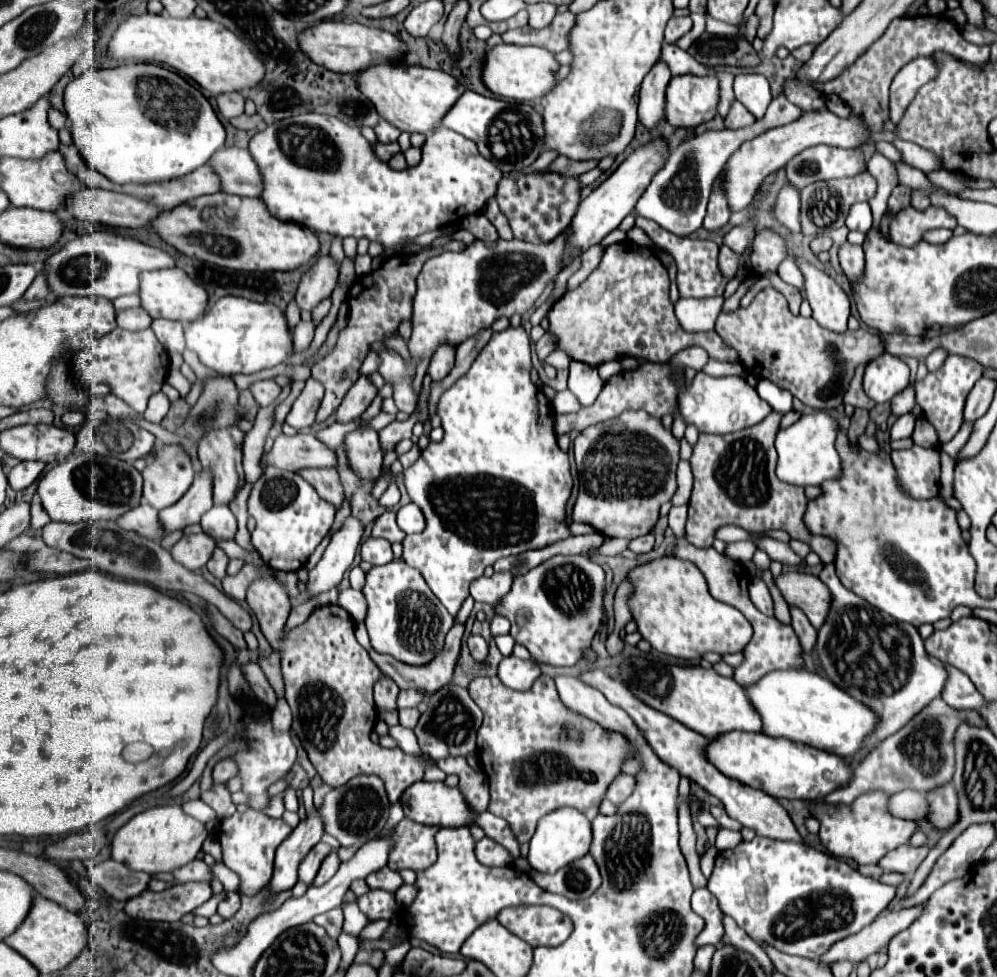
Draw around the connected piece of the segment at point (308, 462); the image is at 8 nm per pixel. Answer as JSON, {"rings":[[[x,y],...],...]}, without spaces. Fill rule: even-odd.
{"rings":[[[297,433],[293,437],[279,435],[273,443],[273,449],[263,455],[261,465],[273,463],[285,471],[303,471],[303,469],[337,469],[337,451],[327,447],[313,435]]]}

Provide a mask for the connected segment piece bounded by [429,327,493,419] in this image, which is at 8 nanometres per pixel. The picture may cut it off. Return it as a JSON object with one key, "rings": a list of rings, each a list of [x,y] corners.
{"rings":[[[485,327],[481,329],[477,335],[465,339],[459,347],[457,347],[457,355],[455,355],[455,365],[451,369],[451,373],[441,379],[441,383],[431,383],[431,399],[429,399],[429,419],[435,415],[435,403],[437,399],[443,395],[443,391],[447,391],[461,375],[465,375],[465,371],[471,367],[471,363],[475,361],[475,357],[479,355],[479,351],[489,343],[493,329]]]}

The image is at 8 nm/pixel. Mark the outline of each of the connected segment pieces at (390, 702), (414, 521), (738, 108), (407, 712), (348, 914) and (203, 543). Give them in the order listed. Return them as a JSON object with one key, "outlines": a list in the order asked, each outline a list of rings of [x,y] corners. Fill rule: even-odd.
{"outlines":[[[[381,675],[375,683],[375,703],[379,709],[397,709],[395,707],[395,699],[397,699],[397,693],[399,693],[399,687],[393,683],[393,679],[389,679],[387,675]]],[[[407,503],[397,511],[397,525],[405,533],[421,533],[425,529],[425,517],[415,503]]],[[[733,103],[729,115],[725,117],[725,129],[741,129],[741,127],[749,127],[755,123],[755,117],[741,105],[741,103]]],[[[399,709],[399,725],[413,729],[419,721],[419,713],[417,709]]],[[[357,899],[355,901],[349,901],[343,907],[343,913],[345,913],[345,923],[343,923],[343,931],[351,933],[351,935],[359,935],[359,931],[369,923],[369,917],[365,913],[361,913],[359,905],[357,905]]],[[[197,533],[197,535],[181,537],[181,541],[171,549],[171,555],[185,569],[197,571],[205,567],[205,563],[211,559],[213,549],[215,549],[215,541],[205,533]]]]}

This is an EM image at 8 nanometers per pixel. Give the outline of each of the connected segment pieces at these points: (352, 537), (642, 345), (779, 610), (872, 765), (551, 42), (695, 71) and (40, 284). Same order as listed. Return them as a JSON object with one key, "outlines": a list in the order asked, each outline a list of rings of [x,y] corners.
{"outlines":[[[[351,513],[343,521],[341,529],[333,533],[321,561],[315,565],[313,571],[309,571],[307,587],[313,597],[339,585],[339,581],[343,579],[343,573],[351,569],[363,531],[365,531],[363,521]]],[[[629,239],[609,245],[605,249],[605,255],[599,263],[599,267],[573,291],[567,291],[549,311],[549,329],[547,333],[557,339],[555,349],[565,351],[573,361],[599,367],[601,363],[615,361],[619,357],[637,357],[637,359],[647,359],[651,363],[667,363],[671,355],[679,353],[681,349],[699,345],[703,347],[709,357],[719,359],[719,361],[731,361],[731,363],[741,363],[739,353],[729,347],[717,331],[707,331],[707,333],[687,333],[673,311],[673,303],[669,299],[669,275],[659,257],[653,253],[649,247],[641,247],[637,243],[631,243]]],[[[769,581],[769,583],[767,583],[767,587],[769,587],[771,597],[773,597],[773,605],[775,605],[775,617],[777,617],[781,623],[789,625],[789,623],[791,623],[791,617],[789,617],[789,605],[787,605],[787,601],[781,597],[779,589],[775,587],[775,581]]],[[[933,701],[925,711],[919,711],[905,727],[897,733],[889,735],[881,743],[877,743],[855,767],[853,783],[843,787],[841,791],[829,793],[823,801],[829,805],[851,805],[859,795],[869,791],[883,791],[885,795],[893,795],[905,789],[913,791],[931,791],[937,783],[947,783],[953,777],[953,727],[957,727],[957,715],[965,715],[965,719],[973,719],[973,723],[981,723],[977,715],[953,711],[945,701]]],[[[571,11],[565,13],[557,13],[553,23],[545,29],[513,29],[513,31],[505,31],[501,35],[503,43],[511,43],[511,45],[537,45],[537,47],[545,47],[553,53],[559,53],[563,49],[569,47],[569,33],[575,27],[575,15]]],[[[663,43],[663,49],[661,49],[661,57],[659,57],[671,71],[671,75],[685,75],[685,73],[691,73],[691,75],[707,75],[709,69],[707,67],[701,67],[701,63],[697,63],[687,51],[683,51],[681,47],[677,47],[675,43]]],[[[37,275],[31,283],[31,287],[25,291],[23,301],[33,301],[33,299],[45,299],[47,297],[47,287],[45,287],[45,275]]]]}

